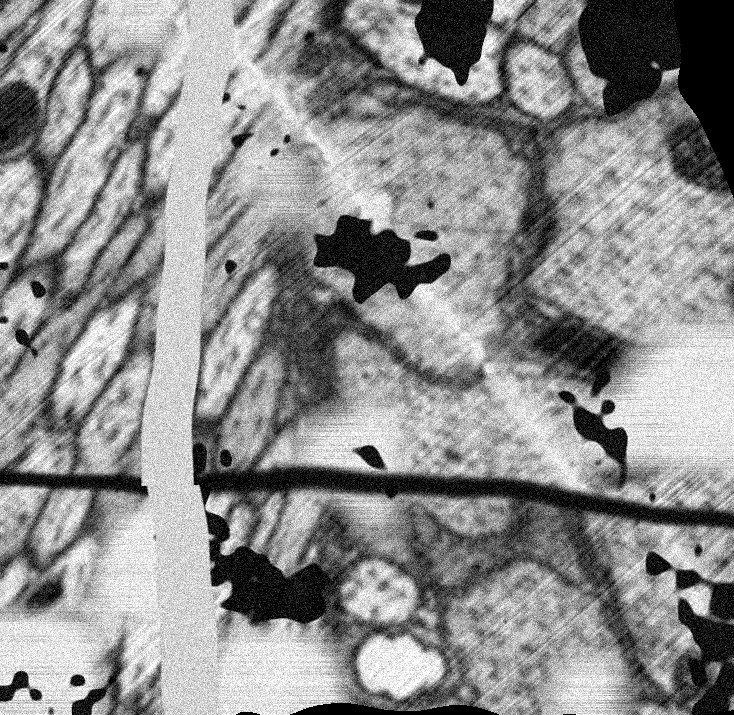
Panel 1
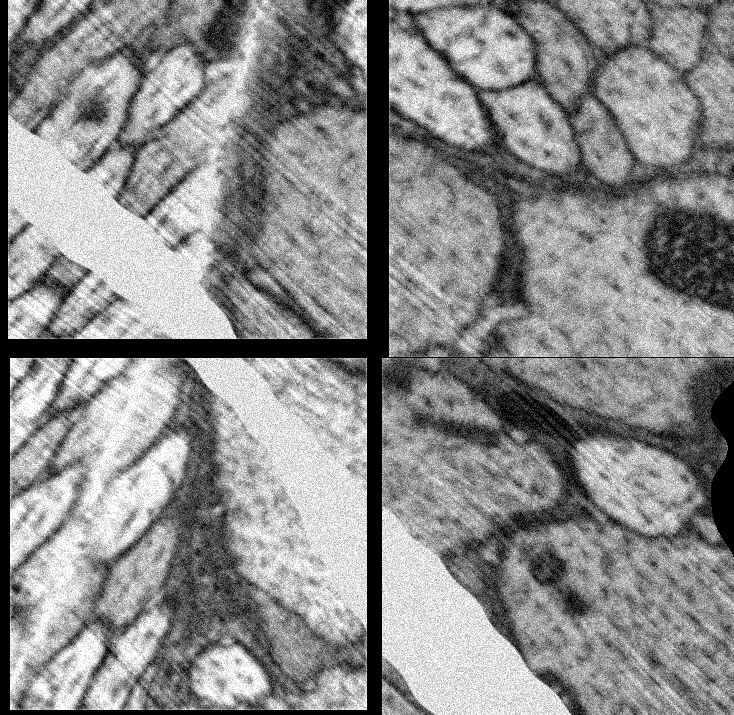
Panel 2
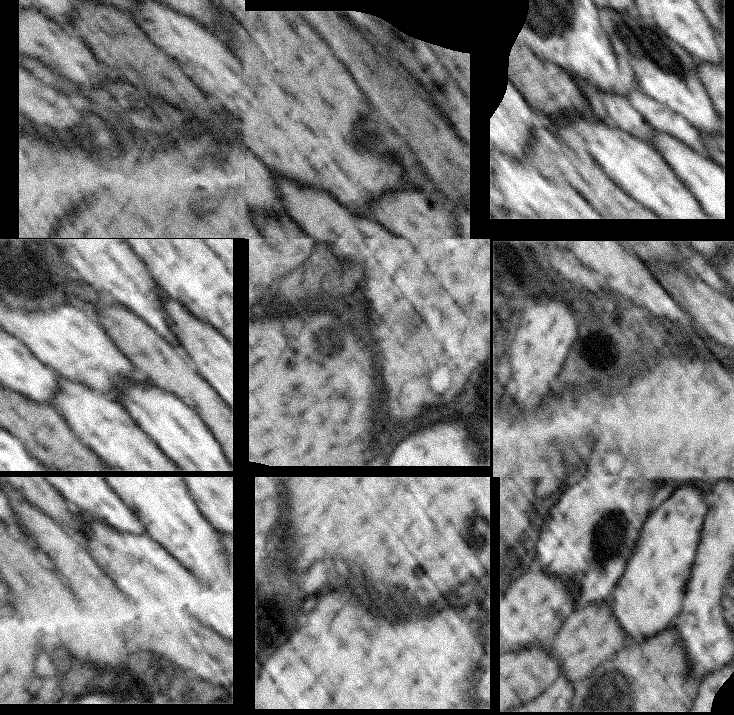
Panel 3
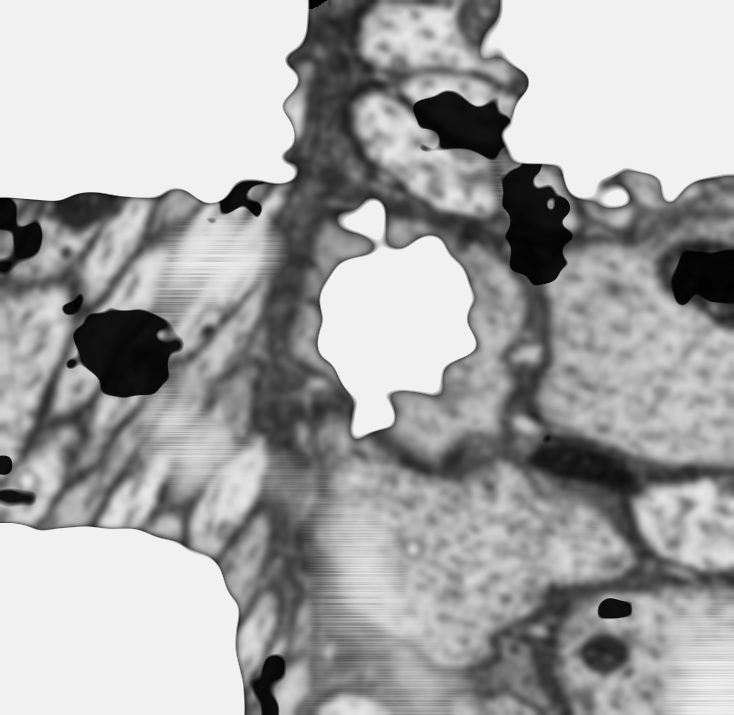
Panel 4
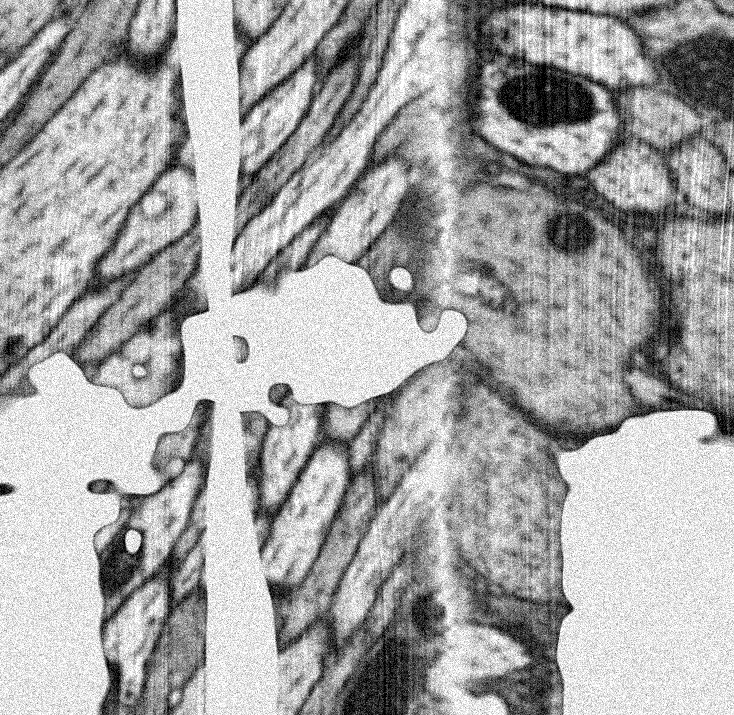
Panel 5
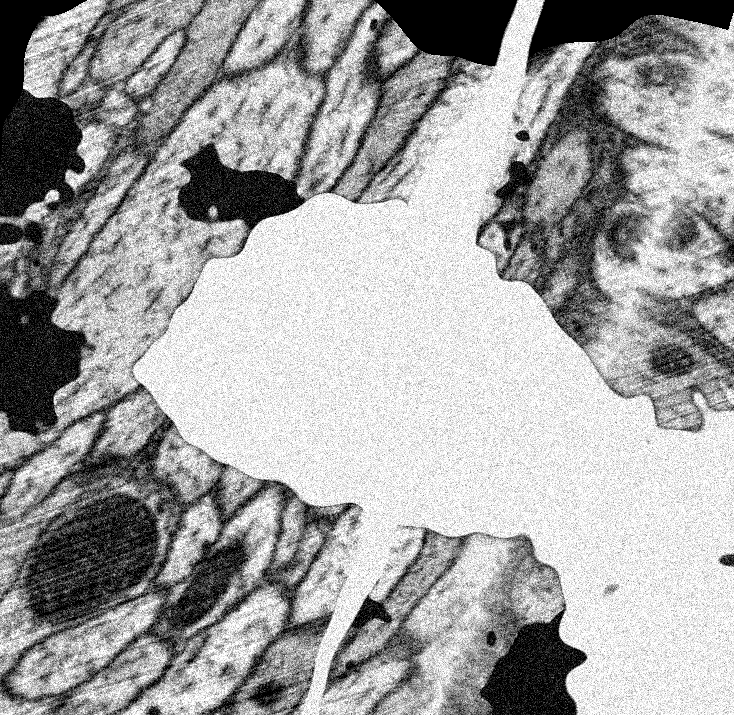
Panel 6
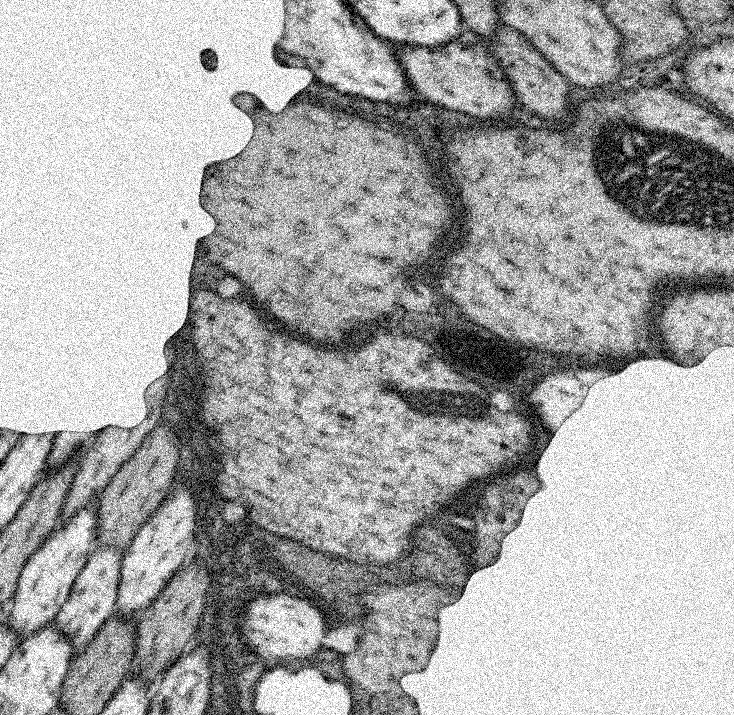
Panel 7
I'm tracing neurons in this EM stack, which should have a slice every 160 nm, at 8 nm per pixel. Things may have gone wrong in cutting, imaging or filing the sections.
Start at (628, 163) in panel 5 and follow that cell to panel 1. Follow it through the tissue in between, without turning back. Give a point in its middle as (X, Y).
(539, 81)

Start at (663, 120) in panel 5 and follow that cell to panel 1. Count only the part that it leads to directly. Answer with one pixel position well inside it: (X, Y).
(557, 14)

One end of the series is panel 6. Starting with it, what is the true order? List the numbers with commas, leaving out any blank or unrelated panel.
6, 5, 3, 1, 4, 2, 7

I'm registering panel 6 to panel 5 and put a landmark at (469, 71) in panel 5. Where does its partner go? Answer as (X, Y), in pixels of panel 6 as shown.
(568, 204)

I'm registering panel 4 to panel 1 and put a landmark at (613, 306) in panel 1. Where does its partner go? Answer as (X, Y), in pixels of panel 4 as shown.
(655, 441)

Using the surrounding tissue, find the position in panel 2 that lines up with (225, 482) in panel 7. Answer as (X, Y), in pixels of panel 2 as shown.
(177, 500)

